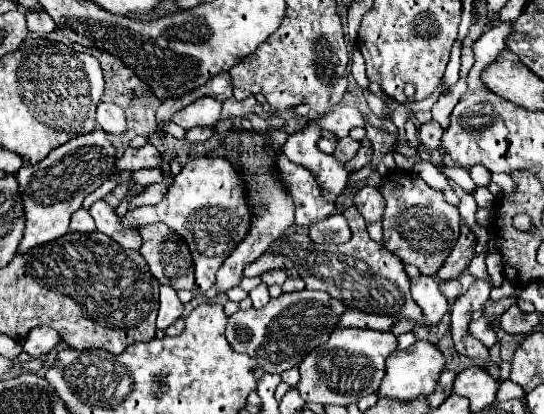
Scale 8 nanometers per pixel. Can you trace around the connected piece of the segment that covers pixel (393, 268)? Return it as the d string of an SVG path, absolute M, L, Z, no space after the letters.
M354 207L344 209L344 217L352 231L352 239L342 245L318 245L304 233L290 233L290 237L276 239L270 247L274 253L266 251L254 263L244 269L244 277L260 277L270 269L290 269L296 267L300 277L306 281L306 289L326 291L330 297L338 299L350 309L360 309L374 315L388 315L394 319L408 319L414 325L426 327L424 313L410 293L410 279L404 271L402 261L388 253L380 243L372 241L366 231L366 221Z

